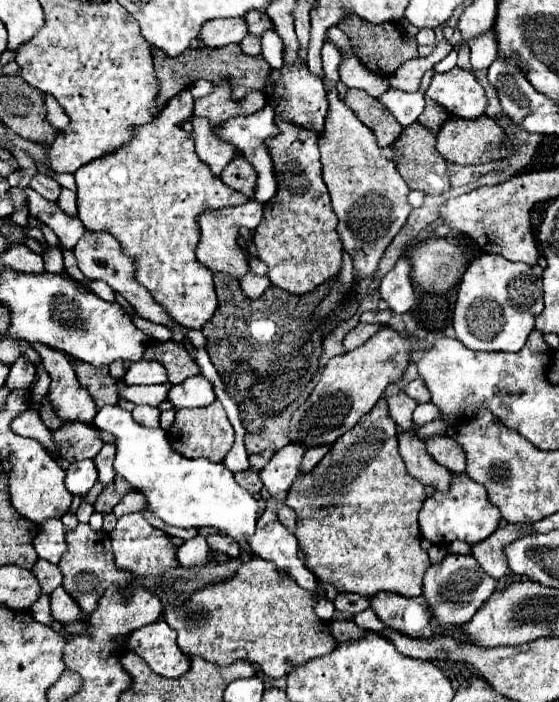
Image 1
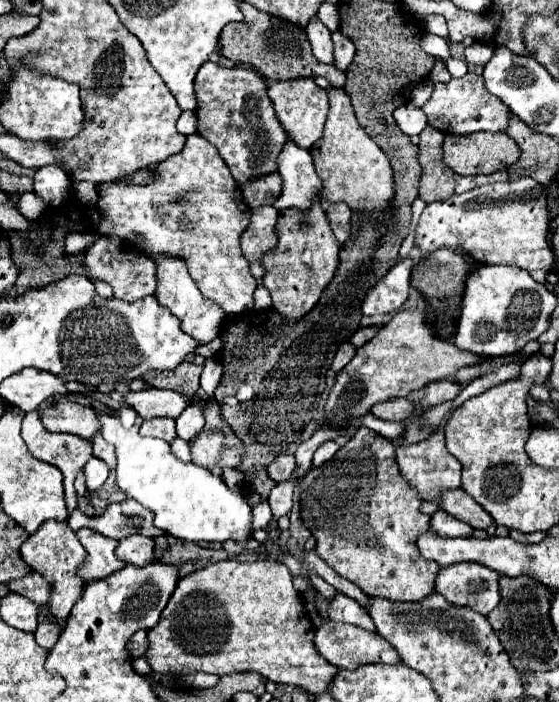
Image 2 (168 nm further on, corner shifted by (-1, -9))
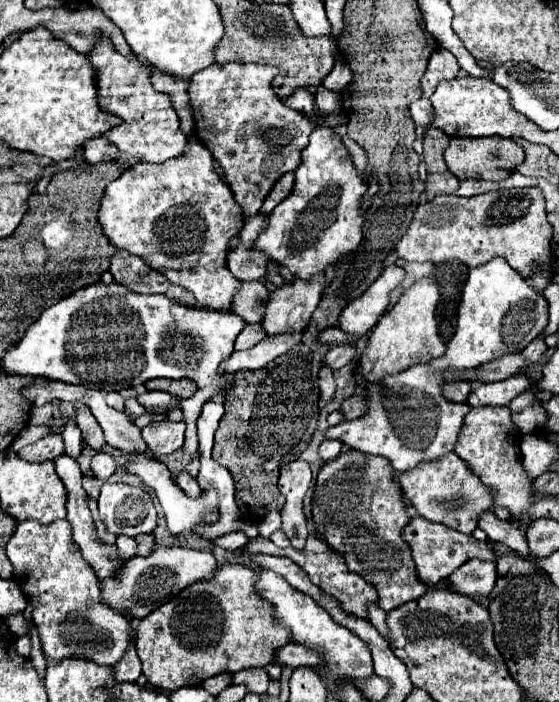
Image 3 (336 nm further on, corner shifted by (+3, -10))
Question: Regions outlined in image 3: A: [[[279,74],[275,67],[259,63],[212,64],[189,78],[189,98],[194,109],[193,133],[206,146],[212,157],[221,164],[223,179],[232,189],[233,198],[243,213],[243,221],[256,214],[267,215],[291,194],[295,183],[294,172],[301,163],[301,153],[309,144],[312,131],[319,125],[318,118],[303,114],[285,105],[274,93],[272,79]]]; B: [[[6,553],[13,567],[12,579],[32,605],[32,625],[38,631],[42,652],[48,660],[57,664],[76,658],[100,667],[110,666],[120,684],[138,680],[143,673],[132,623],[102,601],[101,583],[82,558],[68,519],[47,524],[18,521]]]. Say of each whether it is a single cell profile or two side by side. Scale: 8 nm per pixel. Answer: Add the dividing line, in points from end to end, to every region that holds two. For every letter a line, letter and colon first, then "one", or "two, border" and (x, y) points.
A: two, border (293, 172), (284, 173), (273, 184), (261, 204), (261, 212)
B: two, border (133, 640), (125, 648), (123, 654), (110, 666)

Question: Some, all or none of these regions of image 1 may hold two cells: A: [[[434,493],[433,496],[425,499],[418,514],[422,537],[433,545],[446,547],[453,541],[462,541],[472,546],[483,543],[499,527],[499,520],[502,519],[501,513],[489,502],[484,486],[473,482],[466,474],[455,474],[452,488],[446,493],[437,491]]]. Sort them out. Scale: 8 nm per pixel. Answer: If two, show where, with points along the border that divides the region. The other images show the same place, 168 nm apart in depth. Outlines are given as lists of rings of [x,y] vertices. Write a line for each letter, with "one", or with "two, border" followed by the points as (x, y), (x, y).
A: one

